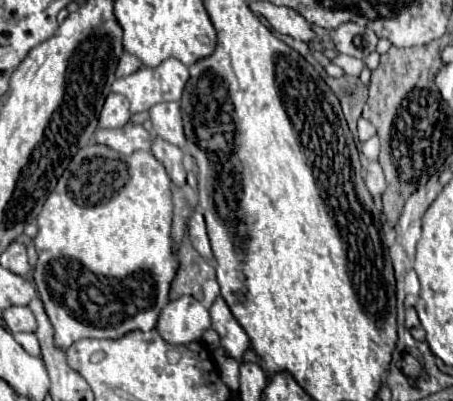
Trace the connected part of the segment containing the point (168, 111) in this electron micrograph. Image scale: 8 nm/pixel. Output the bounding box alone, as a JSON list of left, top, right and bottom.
[150,103,186,147]

